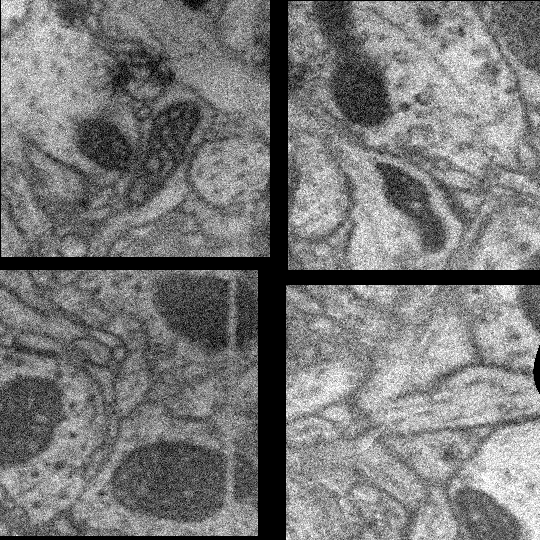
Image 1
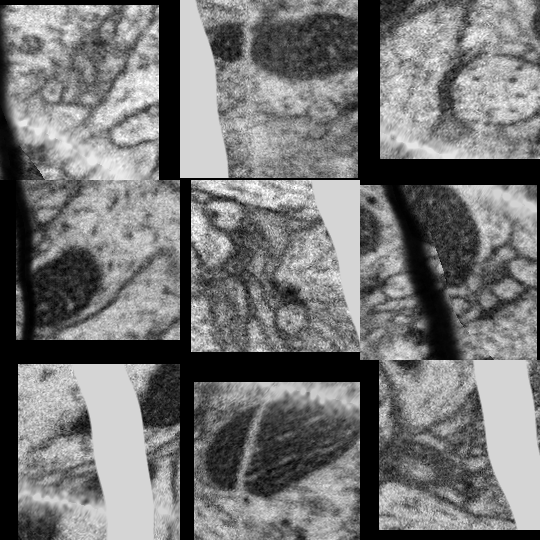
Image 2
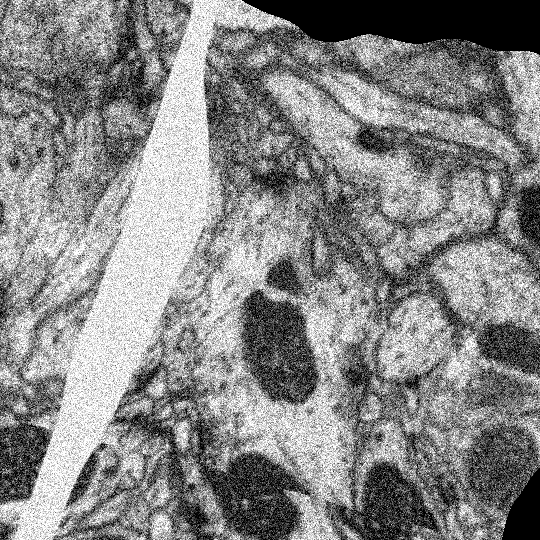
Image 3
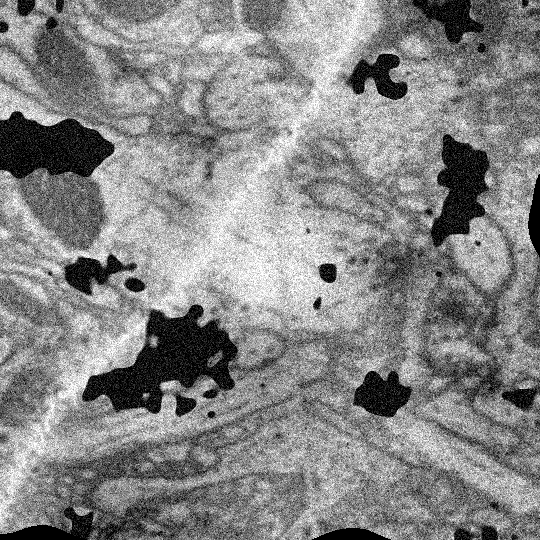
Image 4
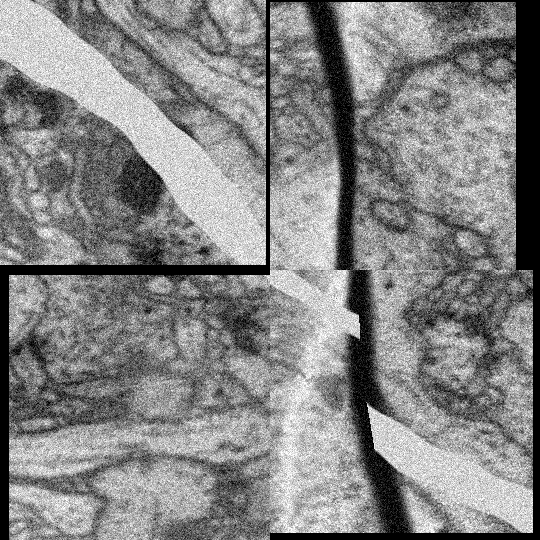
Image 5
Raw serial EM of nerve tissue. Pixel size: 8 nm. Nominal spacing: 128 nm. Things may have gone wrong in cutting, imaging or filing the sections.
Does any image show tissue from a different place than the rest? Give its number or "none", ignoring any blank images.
none

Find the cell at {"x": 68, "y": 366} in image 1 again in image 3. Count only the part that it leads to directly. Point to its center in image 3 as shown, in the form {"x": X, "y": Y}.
{"x": 23, "y": 461}

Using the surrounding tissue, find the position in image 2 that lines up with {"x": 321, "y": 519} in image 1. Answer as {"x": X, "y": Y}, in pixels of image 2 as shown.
{"x": 306, "y": 252}

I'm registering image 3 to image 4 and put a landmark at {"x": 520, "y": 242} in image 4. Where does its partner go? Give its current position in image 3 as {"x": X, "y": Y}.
{"x": 302, "y": 48}

